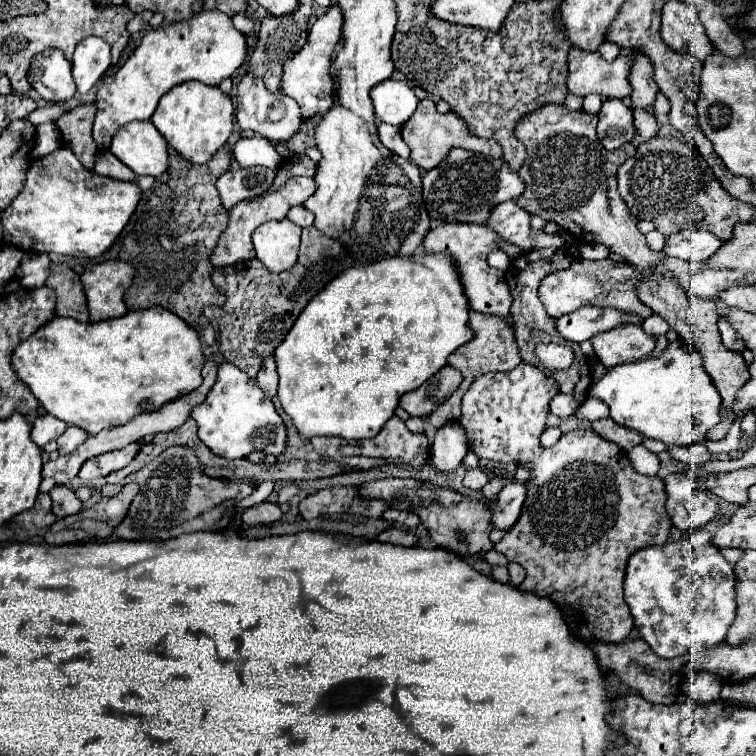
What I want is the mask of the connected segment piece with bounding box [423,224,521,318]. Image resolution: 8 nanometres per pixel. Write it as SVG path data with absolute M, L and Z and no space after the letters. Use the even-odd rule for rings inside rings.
M445 224L445 226L437 226L433 228L423 242L423 248L427 254L447 254L455 268L459 270L459 280L463 286L463 292L471 304L473 310L477 312L485 312L485 314L497 314L497 316L509 316L509 306L511 306L511 294L505 282L505 272L491 268L487 264L487 254L503 248L511 258L515 254L521 254L519 248L503 244L501 238L487 226L479 226L479 224Z

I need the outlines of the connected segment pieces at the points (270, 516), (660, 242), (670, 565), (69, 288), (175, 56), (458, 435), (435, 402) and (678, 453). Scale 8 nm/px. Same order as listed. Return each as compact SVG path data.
M261 502L261 504L255 504L251 508L245 508L241 514L241 522L247 526L271 524L277 518L281 518L281 510L279 510L279 506L275 506L271 502Z
M653 230L653 232L649 232L649 234L645 234L645 238L647 238L647 244L651 246L651 248L655 248L655 250L663 250L665 248L665 236L659 232L659 230Z
M703 532L631 554L623 588L641 638L661 658L717 648L725 642L737 612L735 572Z
M51 264L51 274L45 282L57 294L57 314L59 316L73 316L79 322L89 320L87 310L87 296L83 292L79 276L67 264Z
M203 10L189 20L163 24L149 30L127 62L109 76L101 78L101 86L95 96L95 126L93 140L99 150L109 150L115 132L133 120L151 120L157 102L173 86L199 80L209 86L219 86L221 80L229 78L243 62L247 54L245 38L233 28L231 18L219 10Z
M459 422L447 424L437 430L437 436L435 436L435 442L431 448L431 456L433 456L433 464L439 472L455 470L463 462L467 452L469 452L467 436Z
M443 366L417 390L403 394L399 400L399 406L407 410L411 416L429 416L457 390L461 380L463 376L455 368Z
M669 446L667 450L675 460L691 464L691 446Z

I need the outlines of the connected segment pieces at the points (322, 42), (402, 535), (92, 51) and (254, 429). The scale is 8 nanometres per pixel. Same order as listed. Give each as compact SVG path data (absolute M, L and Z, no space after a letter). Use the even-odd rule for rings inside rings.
M335 4L323 16L315 20L309 32L307 44L299 50L299 54L283 66L283 82L281 92L295 98L301 106L303 118L311 118L317 114L327 112L333 106L333 96L337 88L337 80L331 74L331 54L335 46L341 42L341 28L343 28L343 10ZM325 104L325 106L323 106Z
M389 528L385 532L381 532L377 536L379 542L391 542L391 544L399 544L399 546L417 546L419 538L407 530L401 530L401 528Z
M91 36L77 44L73 54L73 78L79 92L89 92L109 68L109 44Z
M221 362L217 380L207 398L191 410L191 418L197 422L199 438L211 448L211 452L223 458L243 458L251 450L265 450L267 454L281 454L285 448L285 426L275 412L273 402L261 392L253 378L245 376L229 362Z

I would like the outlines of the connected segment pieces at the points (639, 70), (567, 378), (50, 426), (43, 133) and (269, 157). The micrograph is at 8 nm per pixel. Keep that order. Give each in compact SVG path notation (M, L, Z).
M633 52L633 68L629 80L633 86L631 110L647 110L649 104L653 104L659 88L653 80L653 66L641 52Z
M571 344L571 348L575 352L575 362L571 364L571 368L555 372L553 376L555 376L555 380L559 384L559 390L563 394L571 394L579 402L583 402L585 394L587 394L587 388L591 384L591 368L589 368L587 358L583 356L579 344Z
M41 414L41 416L37 416L37 418L33 420L31 438L33 438L33 442L35 442L39 448L43 448L47 442L57 440L57 438L65 432L65 428L67 428L65 422L57 420L57 418L49 416L49 414Z
M53 122L37 126L37 138L35 138L35 148L33 148L33 154L37 158L51 154L59 146L61 146L61 134Z
M239 138L233 146L233 156L239 166L267 166L277 170L281 166L281 156L275 146L265 138Z

